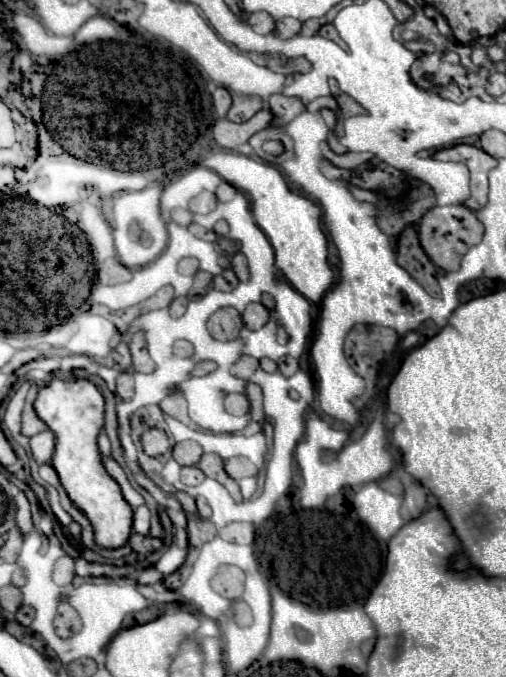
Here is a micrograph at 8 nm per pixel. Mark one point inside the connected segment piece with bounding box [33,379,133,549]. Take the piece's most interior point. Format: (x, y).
(73, 410)

